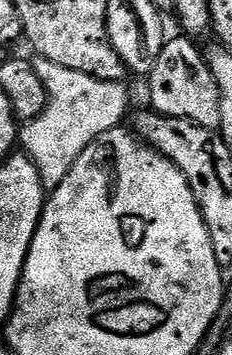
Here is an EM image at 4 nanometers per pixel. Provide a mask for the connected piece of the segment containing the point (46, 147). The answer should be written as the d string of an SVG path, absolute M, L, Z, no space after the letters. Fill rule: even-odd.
M41 57L34 59L35 71L41 78L41 84L47 89L47 107L41 116L22 123L17 130L17 142L22 153L26 154L37 168L41 176L41 184L44 191L50 192L59 187L69 176L69 168L77 164L77 156L97 140L105 132L109 132L115 126L124 125L123 117L127 114L127 86L121 82L109 80L97 80L97 76L85 76L85 72L73 72L73 68L61 68L61 64L53 64L53 60L45 60Z

